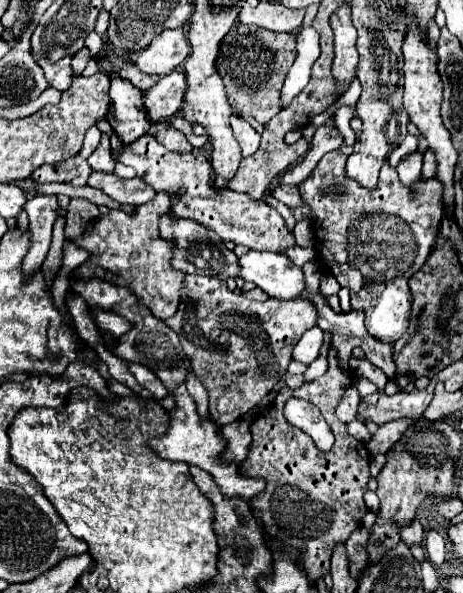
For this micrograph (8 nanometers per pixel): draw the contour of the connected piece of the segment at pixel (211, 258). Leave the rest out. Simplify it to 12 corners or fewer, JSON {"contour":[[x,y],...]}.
{"contour":[[169,210],[159,236],[171,268],[237,278],[235,252],[209,228]]}

